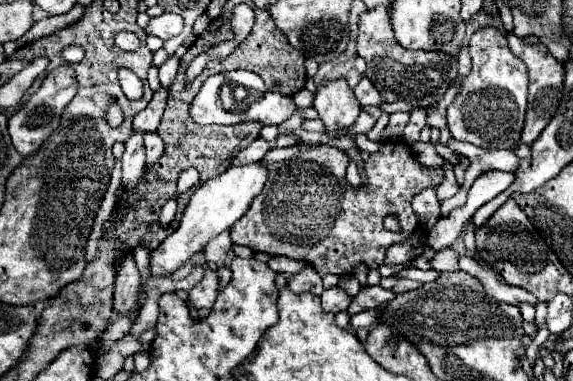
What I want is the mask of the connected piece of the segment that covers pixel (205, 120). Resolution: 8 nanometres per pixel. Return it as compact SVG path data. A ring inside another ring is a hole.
M242 70L232 72L220 72L210 76L190 106L190 116L198 124L240 124L240 122L260 122L262 126L268 124L282 124L286 122L292 112L296 110L296 104L290 96L282 96L270 90L256 90L256 82L242 78Z

